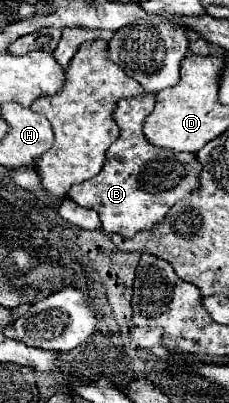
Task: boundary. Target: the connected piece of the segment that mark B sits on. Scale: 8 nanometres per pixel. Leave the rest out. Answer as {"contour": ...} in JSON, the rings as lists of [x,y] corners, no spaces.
{"contour":[[[149,94],[123,98],[117,102],[113,118],[121,134],[107,150],[103,170],[97,176],[71,186],[73,190],[69,190],[71,200],[99,214],[101,230],[107,236],[121,234],[125,238],[133,238],[139,230],[153,228],[165,218],[175,202],[187,198],[199,184],[201,164],[197,162],[195,154],[157,148],[145,140],[141,126],[145,118],[153,112],[153,104],[155,98]]]}

